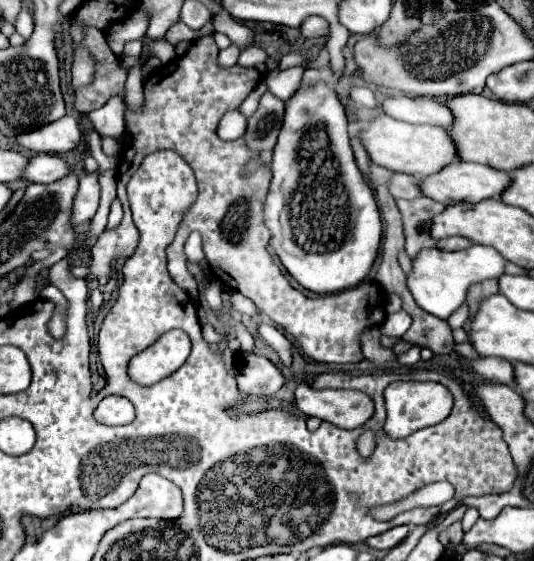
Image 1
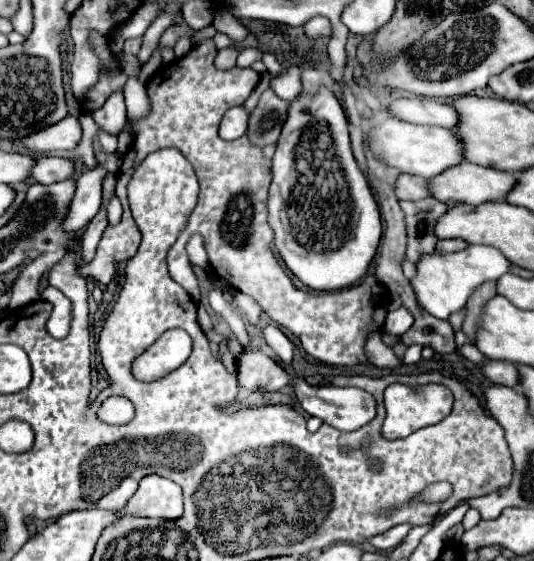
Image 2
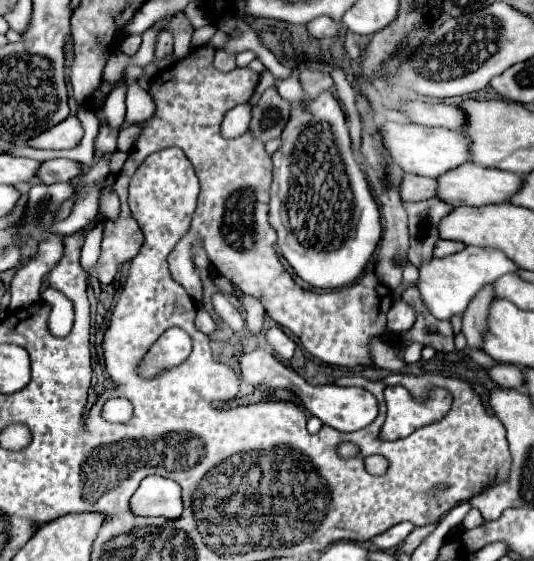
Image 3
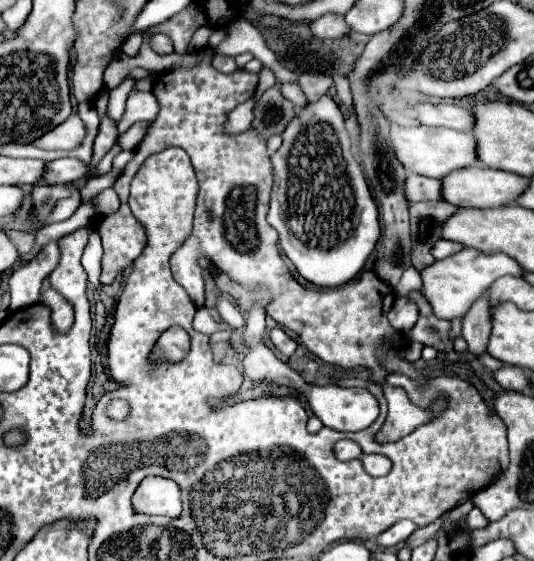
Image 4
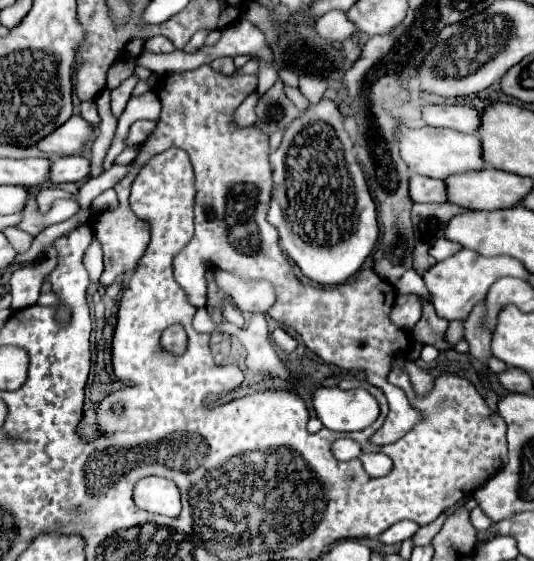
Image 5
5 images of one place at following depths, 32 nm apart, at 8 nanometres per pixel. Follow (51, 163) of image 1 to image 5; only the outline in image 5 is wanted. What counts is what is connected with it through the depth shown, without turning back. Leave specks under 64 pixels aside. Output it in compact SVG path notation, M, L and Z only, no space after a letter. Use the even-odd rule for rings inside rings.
M66 156L58 158L50 166L50 182L62 184L62 182L82 182L88 178L90 172L90 160L80 156Z

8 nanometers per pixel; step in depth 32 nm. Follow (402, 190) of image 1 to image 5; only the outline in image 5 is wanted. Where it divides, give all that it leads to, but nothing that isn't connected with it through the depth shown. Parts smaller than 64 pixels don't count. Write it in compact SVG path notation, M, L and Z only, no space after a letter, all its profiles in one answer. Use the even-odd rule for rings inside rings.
M412 174L408 182L408 192L412 196L412 202L444 202L446 200L444 180L434 180L428 176Z

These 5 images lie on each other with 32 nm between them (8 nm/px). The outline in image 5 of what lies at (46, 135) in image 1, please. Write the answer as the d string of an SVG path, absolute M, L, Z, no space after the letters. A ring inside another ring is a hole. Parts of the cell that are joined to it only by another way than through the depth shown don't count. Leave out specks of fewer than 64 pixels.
M72 116L68 122L64 122L60 128L56 128L56 132L48 134L44 140L40 140L40 144L36 144L40 150L44 152L64 152L66 156L82 150L86 146L86 142L92 138L92 128L88 126L88 122L84 122L80 116Z

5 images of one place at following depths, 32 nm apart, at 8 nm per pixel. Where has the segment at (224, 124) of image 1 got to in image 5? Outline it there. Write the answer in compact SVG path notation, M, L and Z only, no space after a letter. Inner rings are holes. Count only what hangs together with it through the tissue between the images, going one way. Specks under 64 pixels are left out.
M250 94L234 112L232 116L232 124L236 124L236 128L246 128L252 126L256 122L256 114L254 114L254 106L258 102L256 94Z

